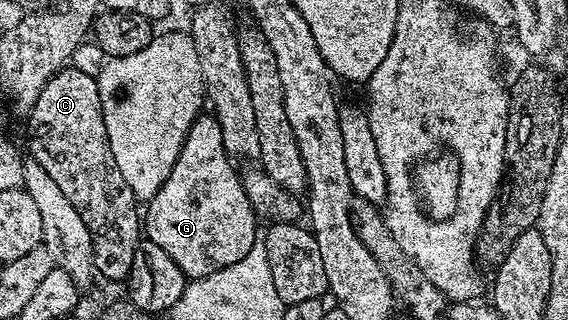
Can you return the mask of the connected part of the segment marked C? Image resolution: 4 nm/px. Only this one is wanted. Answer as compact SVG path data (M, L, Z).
M73 68L60 69L45 84L39 99L29 110L28 156L55 179L59 191L63 191L71 207L79 211L83 223L87 223L96 276L124 282L131 271L131 259L135 259L135 246L143 233L139 209L137 213L139 202L131 187L127 187L119 167L115 167L96 76Z

